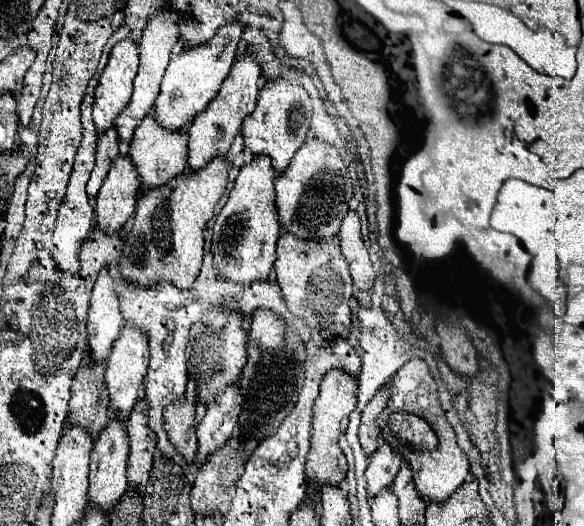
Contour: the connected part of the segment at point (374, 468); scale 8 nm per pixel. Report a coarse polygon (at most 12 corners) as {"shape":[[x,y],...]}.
{"shape":[[384,442],[366,468],[368,496],[390,486],[402,464]]}

